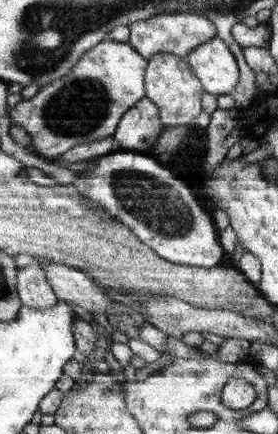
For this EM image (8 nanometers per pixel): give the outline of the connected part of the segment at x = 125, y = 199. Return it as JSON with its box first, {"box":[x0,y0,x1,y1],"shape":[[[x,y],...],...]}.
{"box":[72,149,225,268],"shape":[[[121,149],[94,158],[82,170],[75,168],[75,172],[72,186],[106,213],[128,224],[158,256],[177,265],[202,268],[215,267],[225,257],[214,219],[201,205],[202,201],[191,193],[189,185],[179,181],[155,159]]]}

